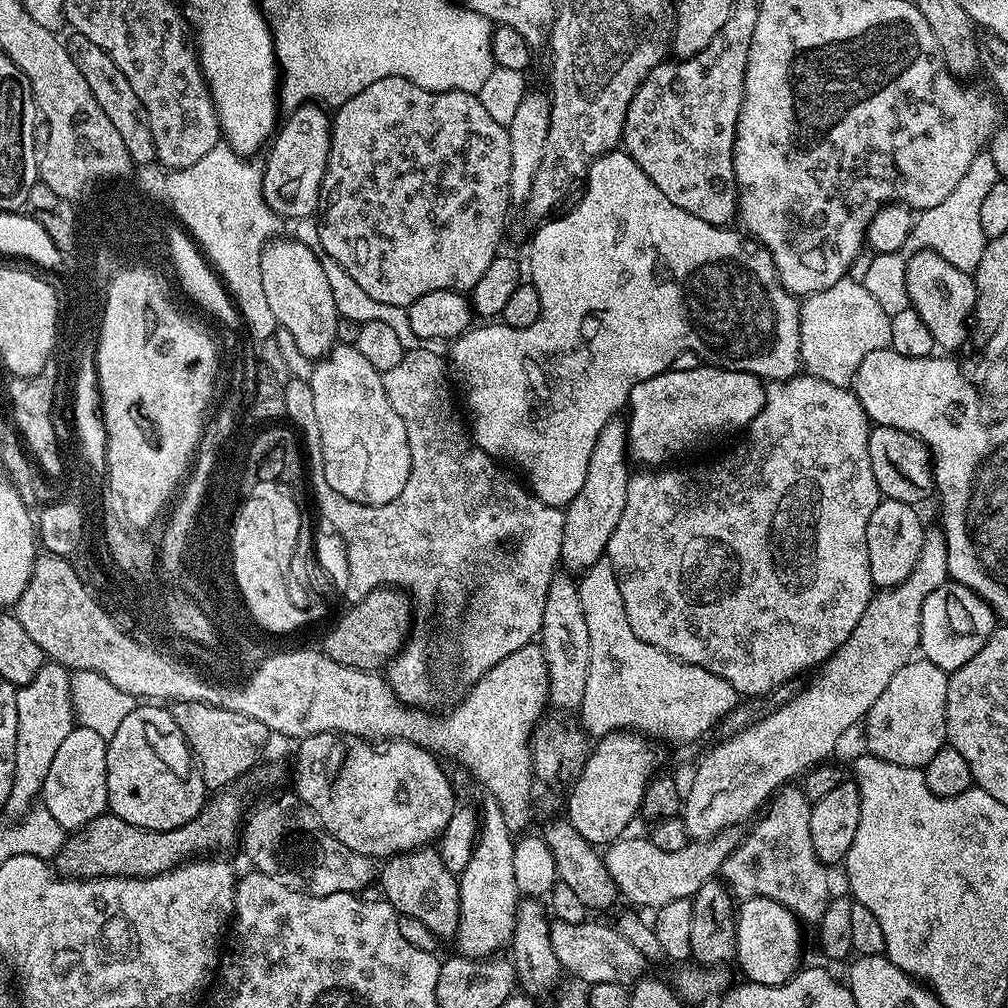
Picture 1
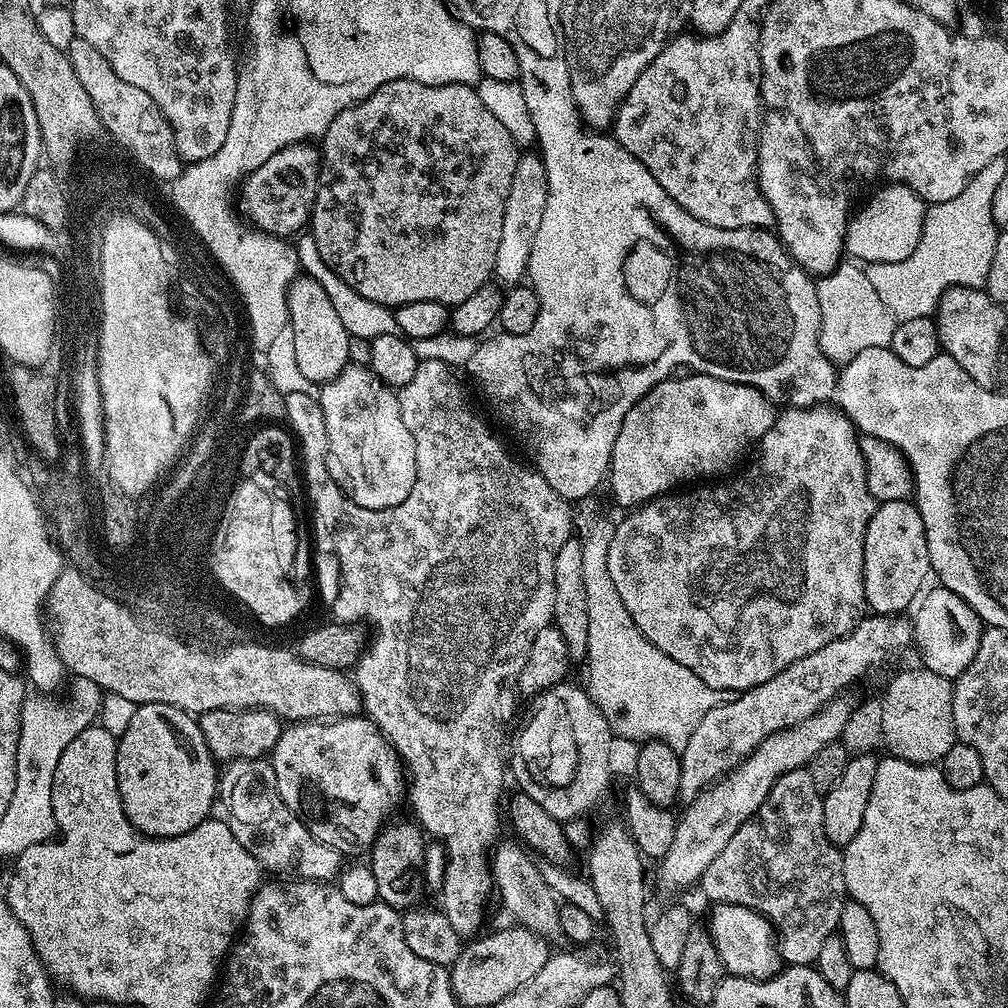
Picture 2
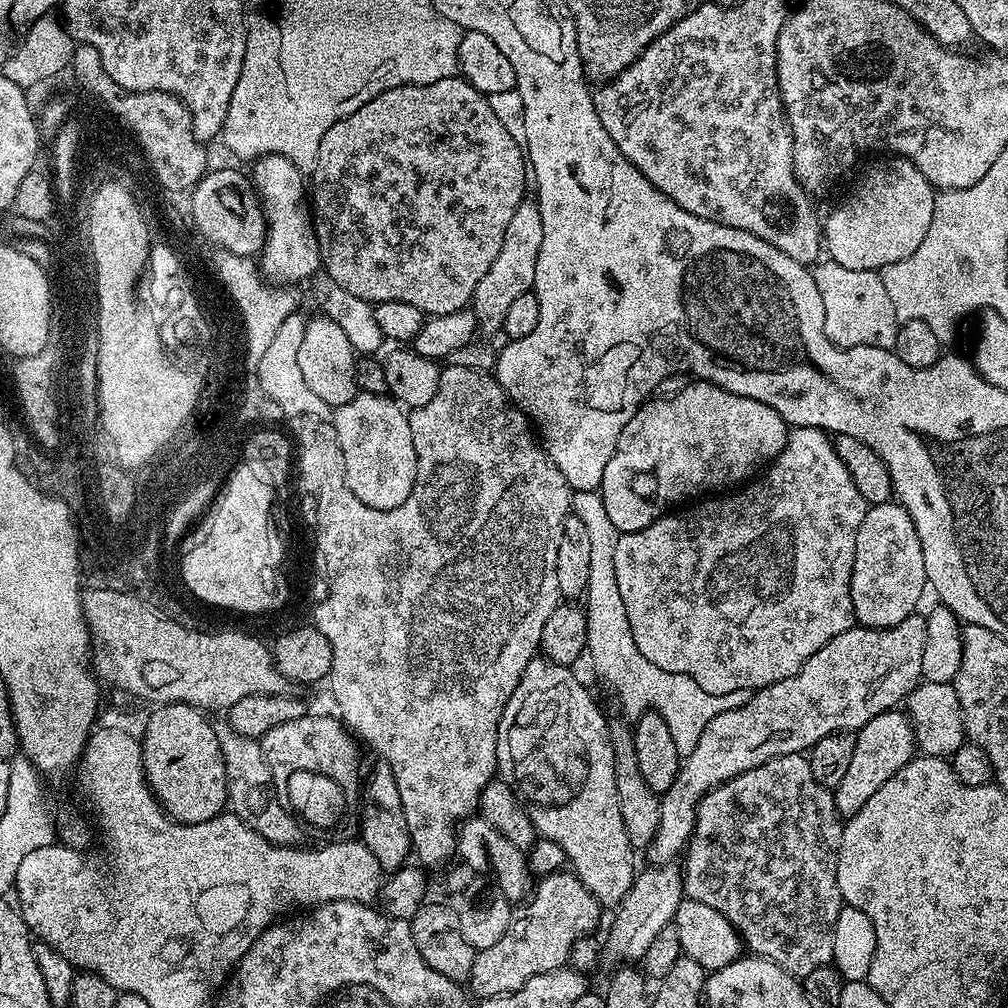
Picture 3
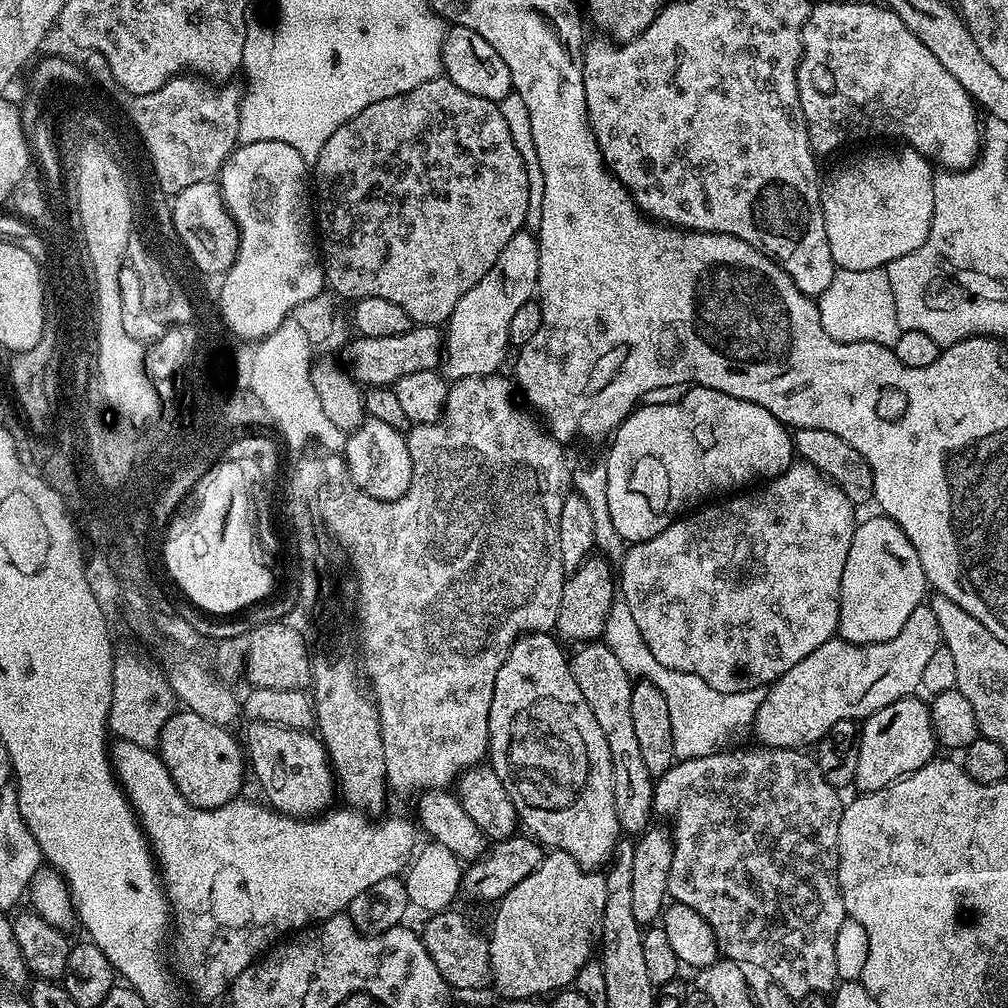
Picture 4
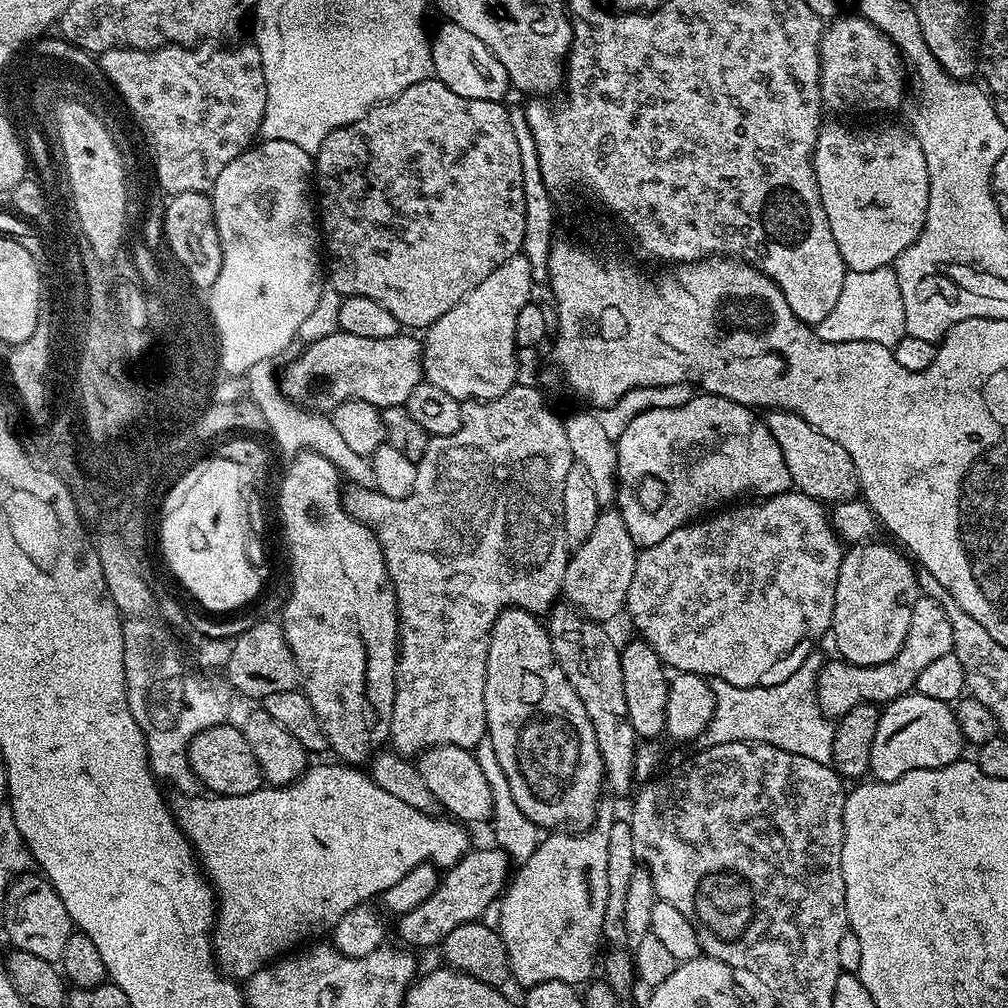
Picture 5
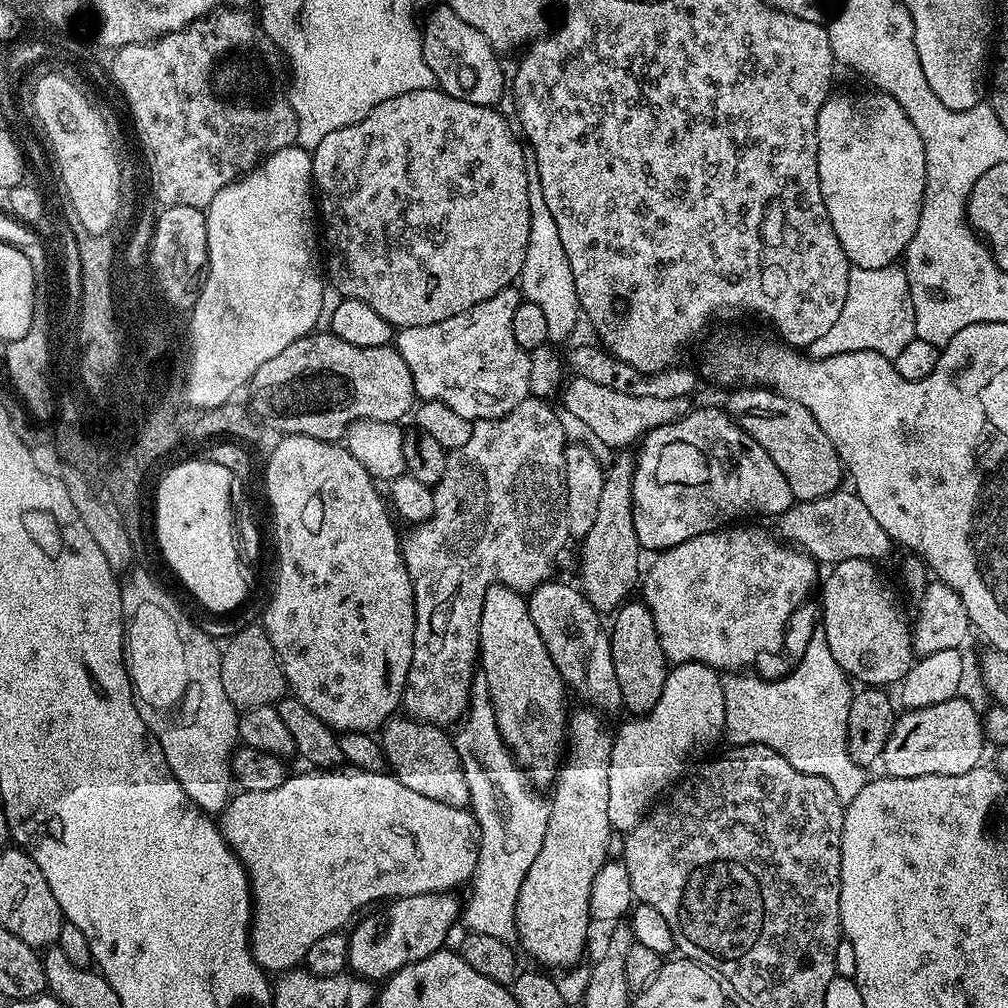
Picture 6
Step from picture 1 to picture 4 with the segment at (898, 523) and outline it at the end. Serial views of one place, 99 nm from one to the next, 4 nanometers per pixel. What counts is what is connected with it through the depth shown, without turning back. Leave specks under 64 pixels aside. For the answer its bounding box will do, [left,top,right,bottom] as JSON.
[839,514,930,644]

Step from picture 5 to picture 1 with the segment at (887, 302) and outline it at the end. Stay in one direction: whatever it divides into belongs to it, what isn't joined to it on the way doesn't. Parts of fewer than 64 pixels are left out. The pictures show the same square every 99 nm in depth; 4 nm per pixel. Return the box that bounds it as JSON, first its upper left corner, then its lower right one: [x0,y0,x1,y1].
[800,278,892,388]

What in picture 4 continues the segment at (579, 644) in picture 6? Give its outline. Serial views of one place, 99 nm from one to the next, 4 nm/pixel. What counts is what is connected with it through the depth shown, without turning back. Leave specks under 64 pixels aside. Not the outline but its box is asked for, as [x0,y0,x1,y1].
[569,642,654,836]

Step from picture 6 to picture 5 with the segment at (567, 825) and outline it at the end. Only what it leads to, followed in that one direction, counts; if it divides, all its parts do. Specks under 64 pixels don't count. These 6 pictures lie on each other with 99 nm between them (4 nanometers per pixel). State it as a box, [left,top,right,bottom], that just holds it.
[498,818,609,990]

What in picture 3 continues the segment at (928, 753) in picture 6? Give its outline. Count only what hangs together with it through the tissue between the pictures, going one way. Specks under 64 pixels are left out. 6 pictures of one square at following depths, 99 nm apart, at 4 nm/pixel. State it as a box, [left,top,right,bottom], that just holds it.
[834,710,918,818]

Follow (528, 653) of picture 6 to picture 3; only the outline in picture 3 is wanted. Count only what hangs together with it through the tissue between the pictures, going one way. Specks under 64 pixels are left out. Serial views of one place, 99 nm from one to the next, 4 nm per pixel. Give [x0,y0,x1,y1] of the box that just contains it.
[496,658,638,906]

